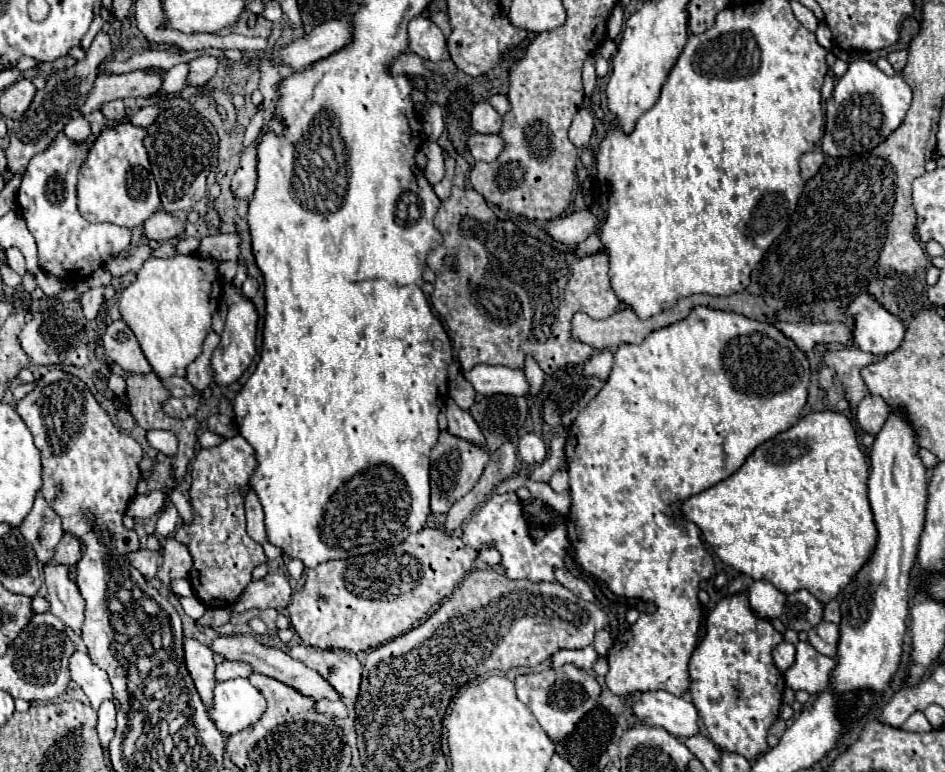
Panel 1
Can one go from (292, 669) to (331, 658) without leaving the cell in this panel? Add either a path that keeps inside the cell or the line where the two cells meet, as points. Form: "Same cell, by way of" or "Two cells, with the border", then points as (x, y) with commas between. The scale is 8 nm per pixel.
Two cells, with the border (290, 654), (291, 657), (298, 659), (309, 669), (314, 669), (317, 673), (320, 673), (321, 677), (324, 677), (329, 682), (329, 685), (333, 687)

